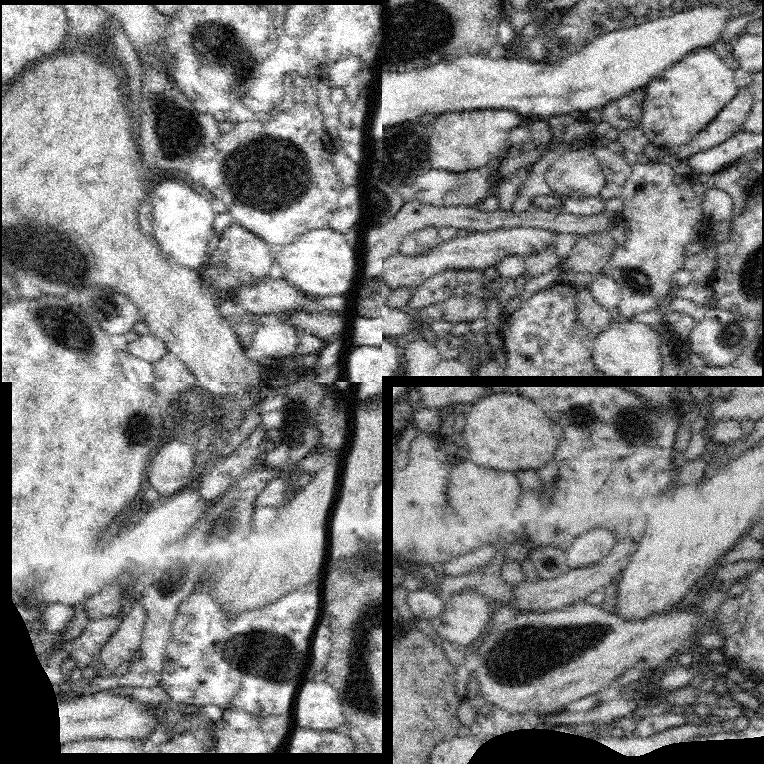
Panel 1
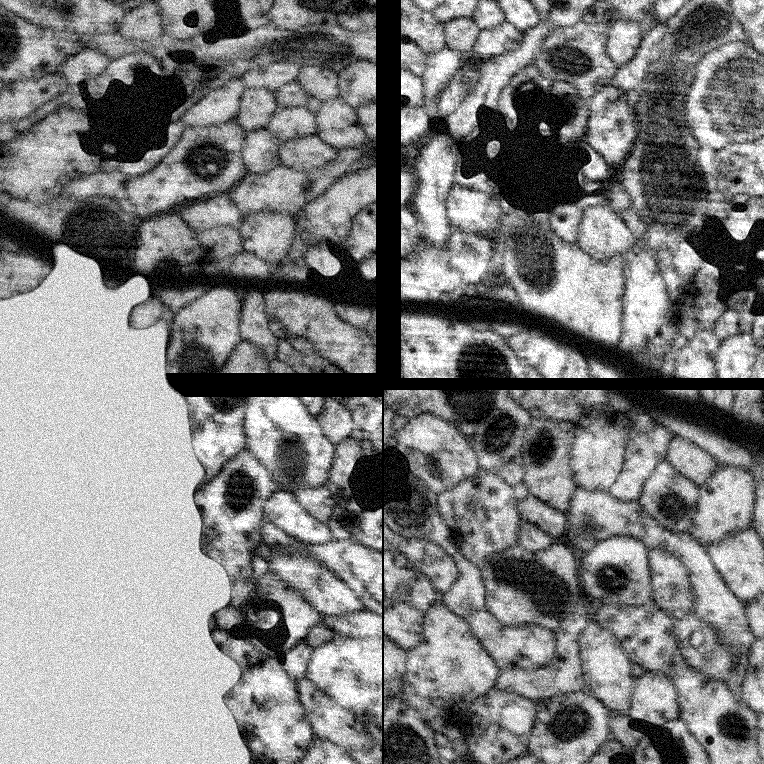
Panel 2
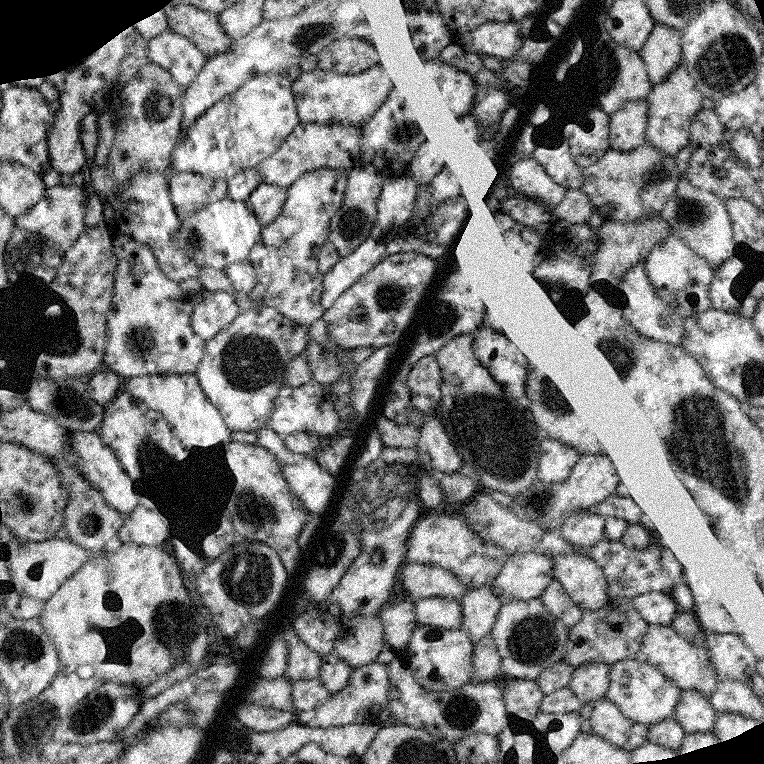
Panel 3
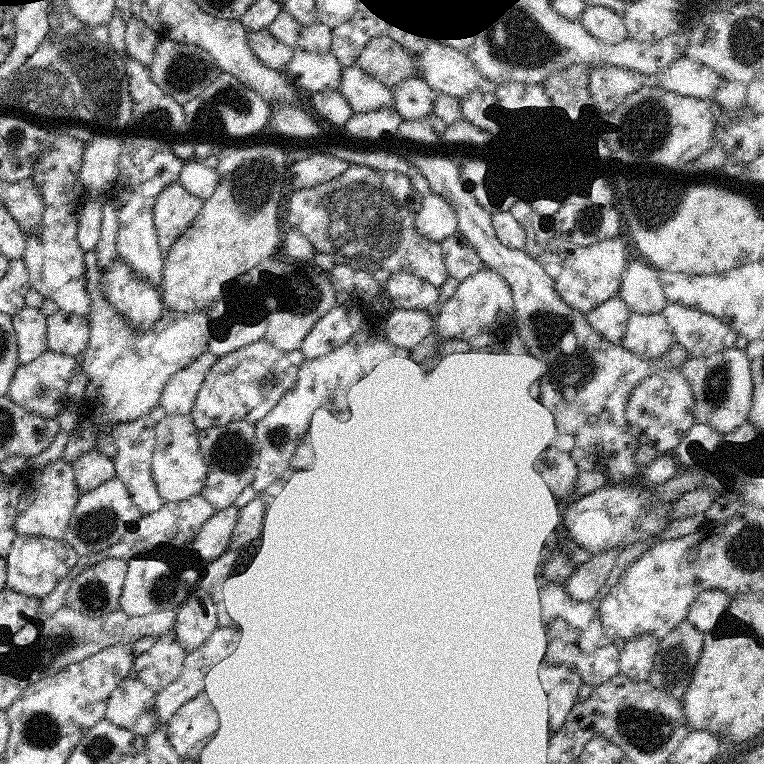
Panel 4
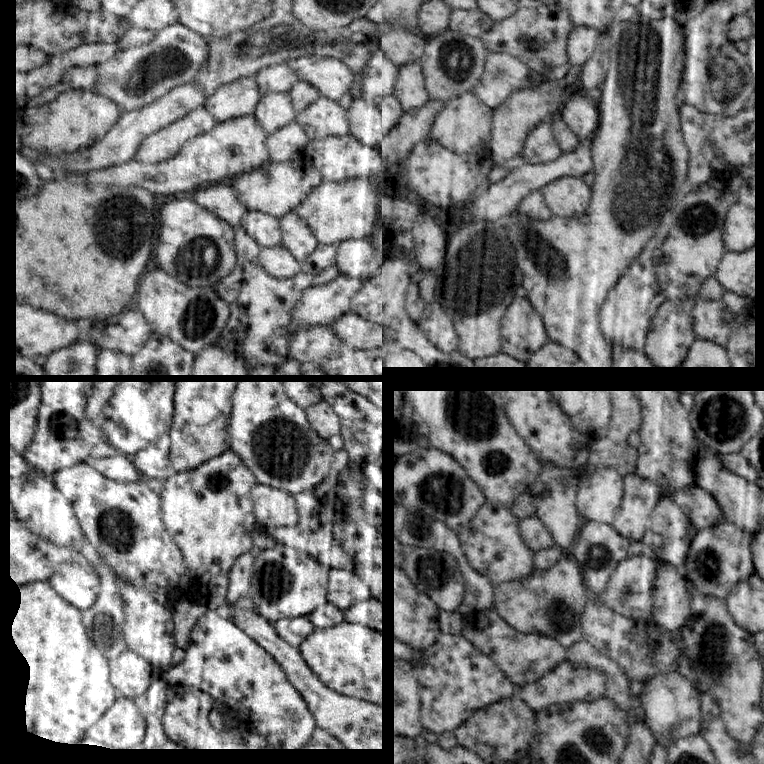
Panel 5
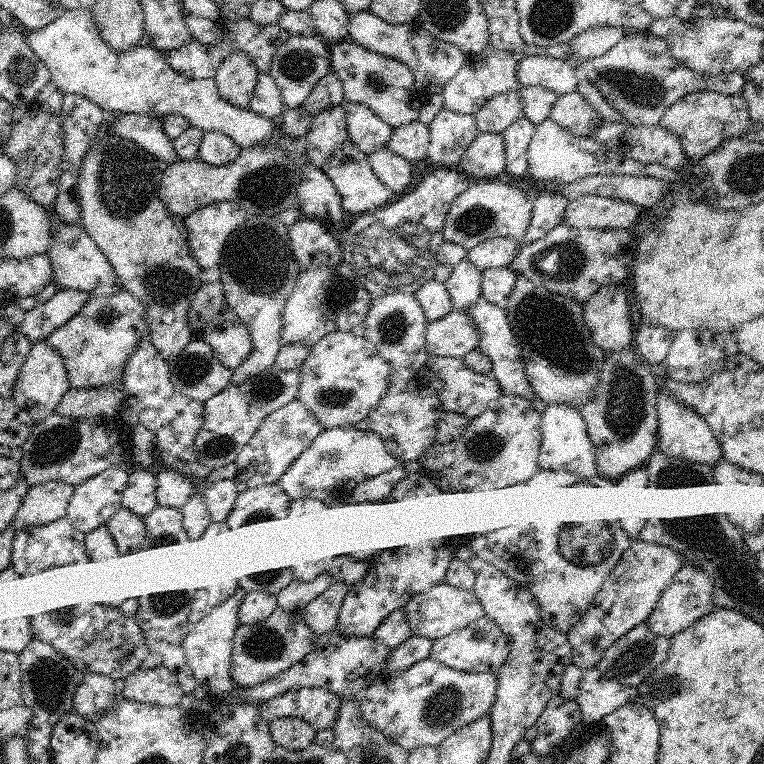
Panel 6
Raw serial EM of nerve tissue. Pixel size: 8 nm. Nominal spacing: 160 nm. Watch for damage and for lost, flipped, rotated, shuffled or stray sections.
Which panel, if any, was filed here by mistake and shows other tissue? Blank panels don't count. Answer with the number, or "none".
1

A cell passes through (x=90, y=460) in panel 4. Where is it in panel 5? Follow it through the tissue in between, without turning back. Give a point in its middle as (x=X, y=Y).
(x=705, y=512)

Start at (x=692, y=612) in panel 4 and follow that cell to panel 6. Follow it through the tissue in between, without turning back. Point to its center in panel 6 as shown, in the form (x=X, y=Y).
(x=689, y=597)

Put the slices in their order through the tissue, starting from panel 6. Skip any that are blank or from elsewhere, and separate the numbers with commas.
6, 3, 5, 2, 4

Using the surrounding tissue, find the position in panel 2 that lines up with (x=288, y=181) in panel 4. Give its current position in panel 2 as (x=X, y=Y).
(x=493, y=220)

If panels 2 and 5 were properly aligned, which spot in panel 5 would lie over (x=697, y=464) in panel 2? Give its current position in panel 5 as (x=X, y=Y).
(x=698, y=499)

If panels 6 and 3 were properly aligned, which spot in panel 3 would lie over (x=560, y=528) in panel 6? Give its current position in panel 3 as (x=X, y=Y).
(x=168, y=344)

